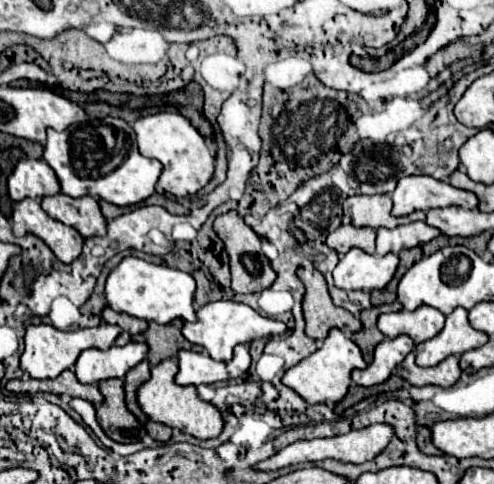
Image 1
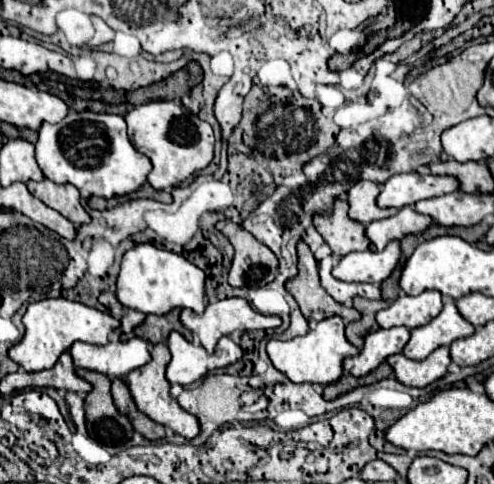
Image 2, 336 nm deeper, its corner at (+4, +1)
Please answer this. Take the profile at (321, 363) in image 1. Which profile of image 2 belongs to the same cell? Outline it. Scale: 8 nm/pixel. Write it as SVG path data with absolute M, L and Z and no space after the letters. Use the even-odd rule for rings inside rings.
M330 316L316 324L314 330L310 330L304 336L296 336L292 340L270 340L266 346L266 352L274 364L276 370L286 374L294 384L334 384L344 374L342 362L348 356L358 356L358 348L352 346L344 336L344 320L340 316Z

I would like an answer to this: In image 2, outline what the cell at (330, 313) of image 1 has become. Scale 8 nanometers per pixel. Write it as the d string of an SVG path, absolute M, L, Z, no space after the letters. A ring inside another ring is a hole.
M298 242L298 276L286 282L286 290L294 296L306 320L320 322L330 316L342 316L344 322L360 320L358 310L342 306L322 292L318 280L318 262L304 242Z

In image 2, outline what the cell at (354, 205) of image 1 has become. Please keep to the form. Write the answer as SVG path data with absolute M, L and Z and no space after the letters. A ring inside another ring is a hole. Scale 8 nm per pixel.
M358 180L350 190L348 190L348 204L350 204L350 218L368 226L374 220L390 218L398 210L396 208L378 208L376 198L378 198L378 184L368 182L368 180Z

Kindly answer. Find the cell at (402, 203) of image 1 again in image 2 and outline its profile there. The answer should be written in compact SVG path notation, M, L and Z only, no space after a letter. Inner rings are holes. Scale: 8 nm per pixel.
M418 172L396 174L382 186L382 192L378 196L378 206L380 208L390 208L390 206L404 208L424 198L434 198L434 196L456 192L458 188L460 184L452 176L434 176L434 174L422 176Z

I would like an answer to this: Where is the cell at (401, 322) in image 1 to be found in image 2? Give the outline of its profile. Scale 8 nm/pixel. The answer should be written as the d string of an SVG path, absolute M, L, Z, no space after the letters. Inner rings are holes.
M426 290L418 296L402 296L396 298L388 308L376 314L376 322L380 328L418 328L426 326L438 312L442 310L442 296L436 290Z

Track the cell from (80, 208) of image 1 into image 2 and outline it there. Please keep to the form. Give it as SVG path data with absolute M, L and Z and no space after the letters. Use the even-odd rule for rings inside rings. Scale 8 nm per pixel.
M48 178L40 182L28 182L28 190L32 196L42 200L52 210L66 216L72 224L82 226L90 222L90 216L80 204L80 192L72 184L54 184Z

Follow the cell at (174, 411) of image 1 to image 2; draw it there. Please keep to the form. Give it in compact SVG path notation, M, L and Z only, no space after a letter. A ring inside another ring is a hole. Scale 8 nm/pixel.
M156 344L154 346L154 352L152 352L150 364L146 364L146 366L130 372L130 374L126 374L124 380L128 382L130 392L132 392L132 398L134 398L134 402L136 402L136 406L138 406L140 412L144 412L154 422L172 428L176 434L184 436L186 440L192 440L194 436L198 436L198 420L194 420L194 416L190 416L178 404L178 400L170 394L170 382L164 376L168 362L170 362L170 350L168 350L168 346L166 344Z

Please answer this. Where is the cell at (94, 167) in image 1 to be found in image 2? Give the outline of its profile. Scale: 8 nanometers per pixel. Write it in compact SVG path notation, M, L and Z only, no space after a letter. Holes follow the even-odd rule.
M70 110L68 116L58 124L44 122L40 128L40 138L36 142L36 162L42 168L44 176L54 184L74 184L78 190L86 190L92 196L114 198L126 196L140 190L146 184L146 176L152 170L150 158L140 154L128 140L126 122L116 114L96 114L96 112L76 112Z

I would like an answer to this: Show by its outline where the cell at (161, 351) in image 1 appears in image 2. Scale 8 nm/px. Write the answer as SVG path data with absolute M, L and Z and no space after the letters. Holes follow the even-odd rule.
M164 314L164 316L146 316L144 320L144 326L142 326L142 336L152 342L152 344L160 344L160 342L166 342L168 340L168 334L172 330L178 330L182 334L188 334L184 330L184 326L180 324L178 316L176 314Z

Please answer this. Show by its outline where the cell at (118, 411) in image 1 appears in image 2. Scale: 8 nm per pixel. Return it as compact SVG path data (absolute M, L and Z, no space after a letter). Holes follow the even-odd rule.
M76 370L76 372L80 378L88 380L94 386L84 400L88 434L106 446L124 446L126 442L130 442L134 428L130 420L122 416L112 402L110 378L92 370Z

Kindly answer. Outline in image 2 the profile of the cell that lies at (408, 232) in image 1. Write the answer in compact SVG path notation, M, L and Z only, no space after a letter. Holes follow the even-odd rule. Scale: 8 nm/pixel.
M404 206L396 216L390 216L386 220L376 220L366 226L366 236L370 242L384 250L384 246L392 240L402 240L408 234L422 234L432 224L430 216L418 214L410 206Z

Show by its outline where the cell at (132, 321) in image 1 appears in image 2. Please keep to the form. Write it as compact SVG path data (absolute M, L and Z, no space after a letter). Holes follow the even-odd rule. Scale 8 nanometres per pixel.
M122 306L122 308L124 308L124 316L118 318L118 320L120 320L120 329L122 332L130 332L132 328L136 328L144 322L146 315L142 312L126 308L126 306Z

